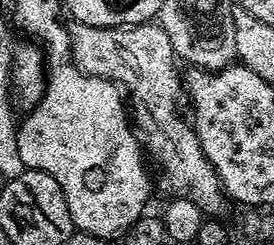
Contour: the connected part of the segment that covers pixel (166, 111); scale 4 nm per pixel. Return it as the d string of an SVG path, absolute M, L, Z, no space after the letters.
M77 22L68 27L68 32L72 62L84 74L117 83L131 99L136 129L143 135L144 149L151 158L153 153L161 165L161 186L167 195L193 201L206 215L220 215L227 195L199 144L199 136L177 111L177 101L183 98L183 78L180 73L177 75L179 59L163 27L153 22L141 22L138 26L88 26Z

